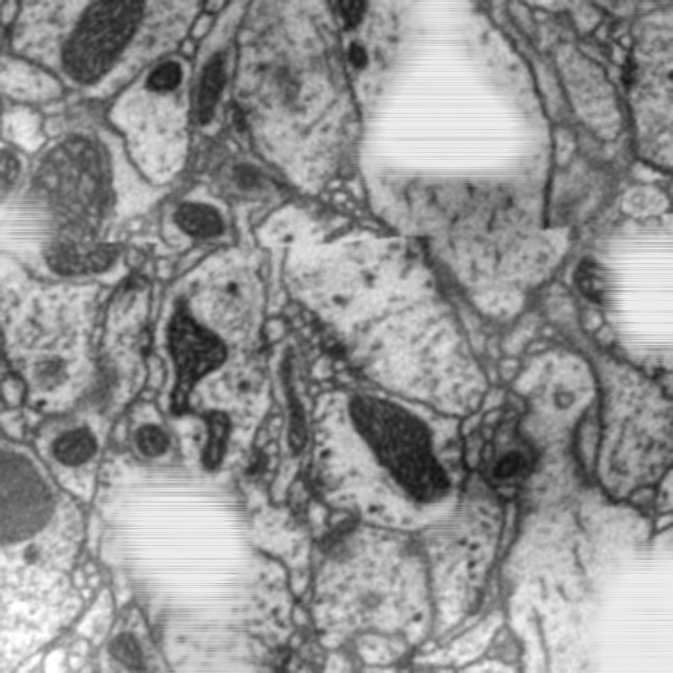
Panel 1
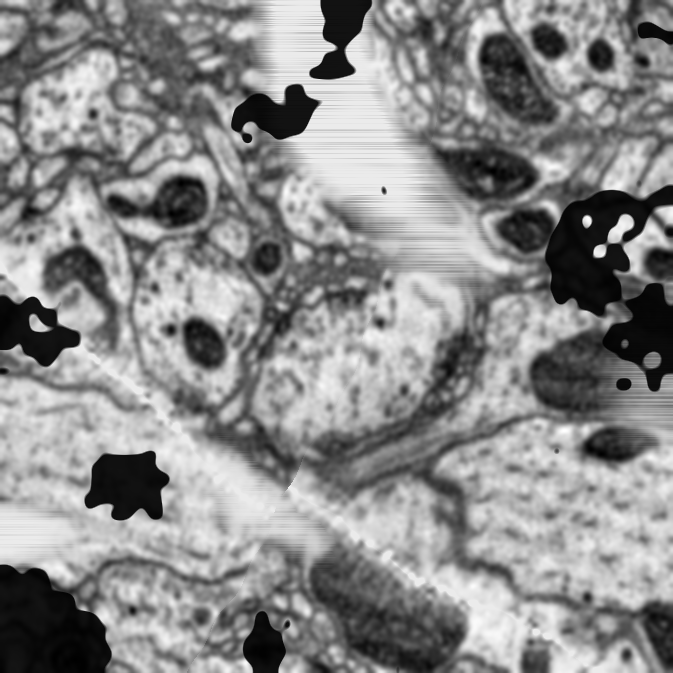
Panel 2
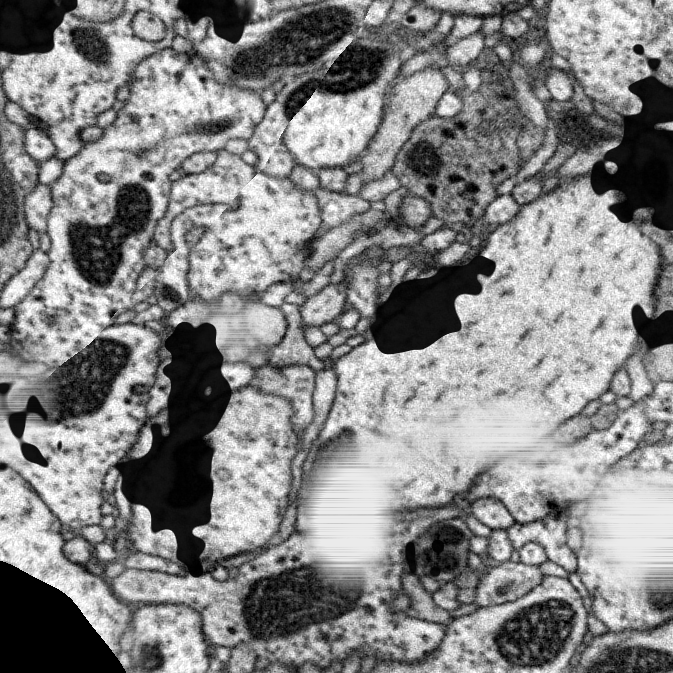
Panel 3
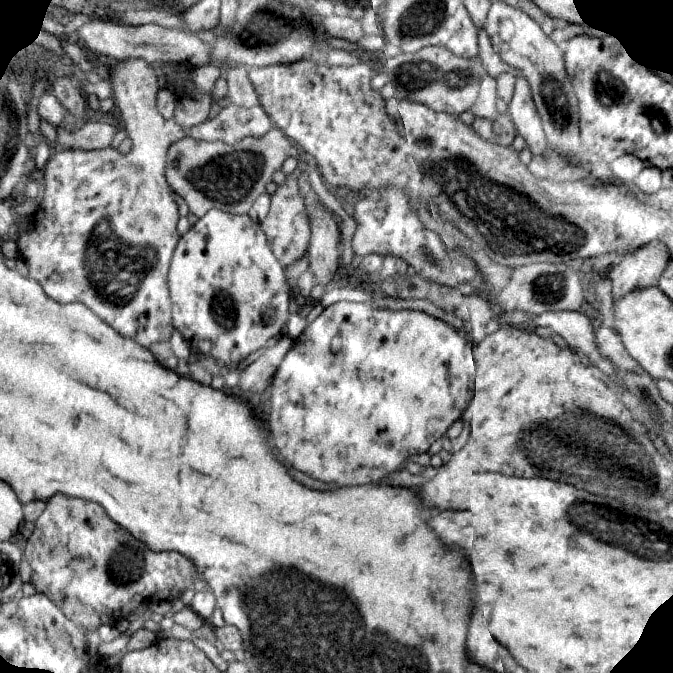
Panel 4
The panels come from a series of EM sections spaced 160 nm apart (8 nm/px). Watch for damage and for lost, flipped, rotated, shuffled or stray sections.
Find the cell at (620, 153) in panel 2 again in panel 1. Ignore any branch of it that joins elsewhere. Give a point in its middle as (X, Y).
(17, 79)

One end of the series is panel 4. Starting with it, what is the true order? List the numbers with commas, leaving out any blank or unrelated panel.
4, 2, 1, 3

